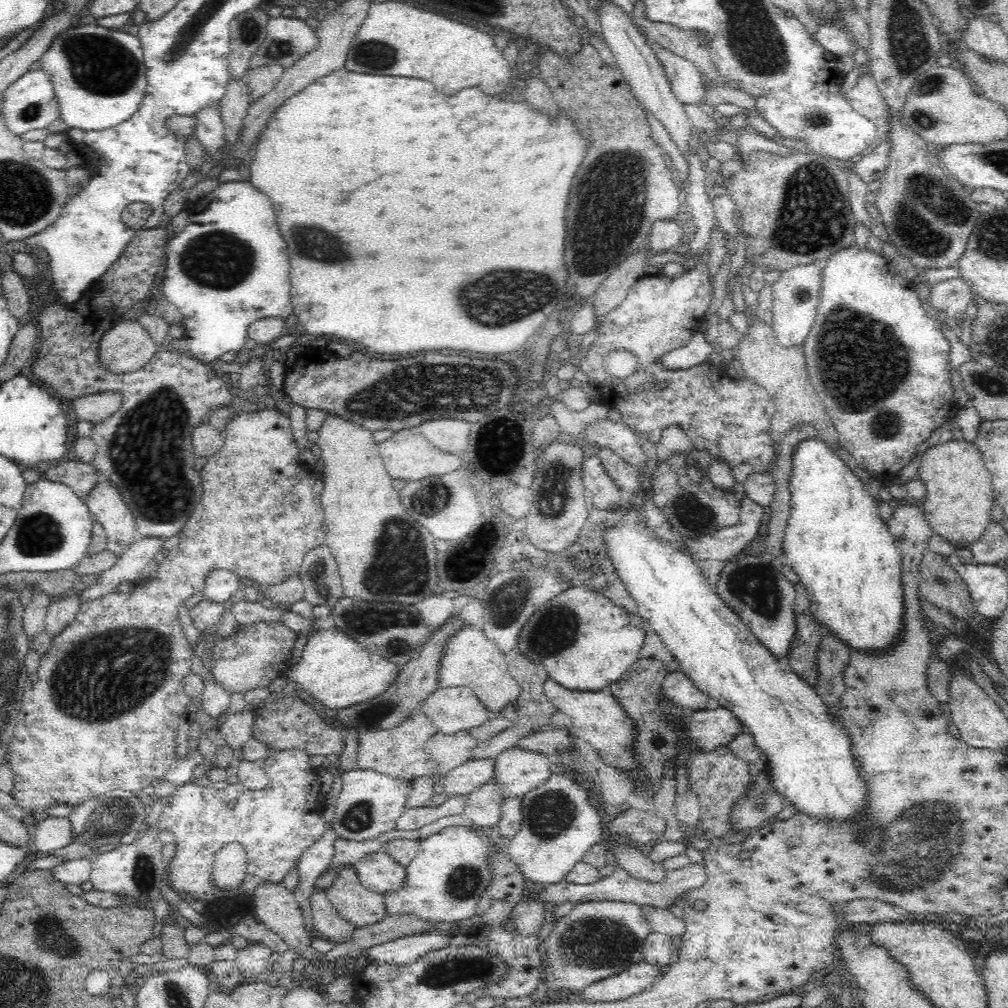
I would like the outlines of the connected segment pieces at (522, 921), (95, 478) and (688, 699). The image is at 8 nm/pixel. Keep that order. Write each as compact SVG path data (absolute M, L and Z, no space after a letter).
M524 897L510 910L502 925L506 931L512 931L512 933L524 936L536 935L548 910L549 908L544 906L542 901Z
M82 461L62 462L46 472L46 478L51 482L68 485L83 501L88 498L92 489L104 480L98 469L92 463Z
M681 669L669 672L661 690L665 698L678 707L699 711L708 706L710 696L696 688L690 677Z

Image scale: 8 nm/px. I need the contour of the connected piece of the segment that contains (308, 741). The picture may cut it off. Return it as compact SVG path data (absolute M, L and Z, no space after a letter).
M283 695L275 703L254 713L253 737L276 751L298 749L309 756L312 754L340 755L345 747L344 733L330 726L330 722L323 722L320 717L309 703L299 697Z

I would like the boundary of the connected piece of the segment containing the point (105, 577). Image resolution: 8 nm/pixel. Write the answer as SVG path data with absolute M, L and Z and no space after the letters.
M142 538L133 542L112 568L101 572L96 582L79 592L80 604L119 592L122 583L141 579L148 572L156 553L164 548L163 541L158 538Z

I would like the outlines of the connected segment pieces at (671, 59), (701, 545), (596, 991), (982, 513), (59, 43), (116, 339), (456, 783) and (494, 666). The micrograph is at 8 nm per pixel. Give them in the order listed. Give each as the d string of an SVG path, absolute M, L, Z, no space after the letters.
M650 42L650 45L662 63L666 78L670 81L673 93L679 102L683 105L692 104L705 109L707 107L704 104L705 87L702 84L702 76L694 63L670 53L668 49L656 43Z
M745 497L741 502L739 521L711 535L686 539L688 555L696 560L732 560L744 553L748 543L756 538L766 508Z
M644 961L620 974L587 986L583 989L582 998L588 1002L621 1001L648 989L660 978L663 971L664 969Z
M950 439L928 448L920 460L920 481L927 488L923 513L935 534L940 534L958 549L967 547L988 528L995 492L982 453L975 443Z
M100 25L70 28L59 34L37 60L49 75L60 118L69 129L108 130L129 119L147 93L144 51L137 36Z
M122 320L102 336L98 361L113 374L128 374L143 368L160 349L138 320Z
M495 759L471 760L446 773L445 793L448 795L469 795L474 788L482 786L495 776Z
M468 624L446 638L438 662L438 680L441 688L467 686L491 712L504 710L508 702L516 704L520 692L518 683L513 678L513 671L507 664L507 656L502 654L480 628Z

